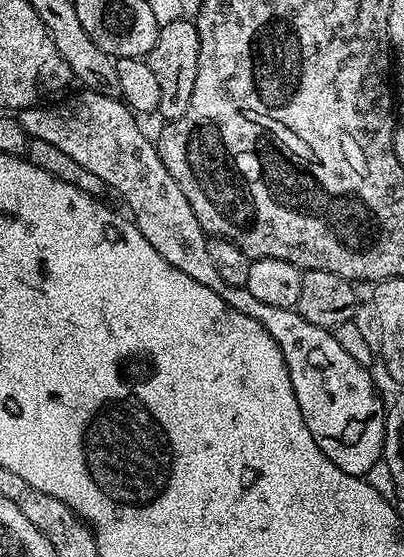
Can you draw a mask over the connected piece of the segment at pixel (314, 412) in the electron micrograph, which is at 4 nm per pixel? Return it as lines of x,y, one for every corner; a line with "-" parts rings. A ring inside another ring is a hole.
86,89
80,92
64,103
48,102
23,108
17,115
19,124
31,139
57,145
61,153
85,165
89,173
97,173
108,188
115,187
116,193
127,202
130,218
141,237
145,237
145,241
149,241
173,269
181,269
181,273
193,277
193,281
201,281
205,289
213,289
213,293
220,295
228,307
235,307
237,313
259,320
269,337
277,341
285,357
297,405
301,405
305,425
309,433
313,433
313,441
321,445
321,453
325,453
337,469
350,475
366,476
383,454
385,403
375,392
372,372
353,361
353,357
337,345
328,328
305,321
298,310
265,305
265,301
251,298
246,286
227,284
217,273
217,264
209,255
209,236
201,221
197,221
193,205
189,205
185,193
181,193
181,185
169,177
169,169
165,169
161,161
158,146
147,140
146,133
139,128
140,120
131,108
122,98
105,97

